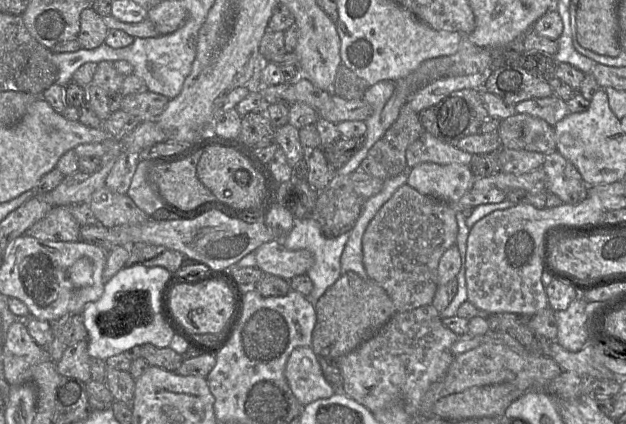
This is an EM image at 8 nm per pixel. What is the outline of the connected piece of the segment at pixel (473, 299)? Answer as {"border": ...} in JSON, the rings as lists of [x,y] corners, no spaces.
{"border":[[[588,195],[578,204],[563,203],[553,208],[537,209],[530,204],[517,203],[511,208],[496,210],[484,216],[470,228],[467,240],[465,264],[467,301],[489,314],[514,313],[532,317],[545,309],[549,304],[541,283],[543,273],[541,250],[546,235],[552,230],[566,227],[578,228],[605,220],[605,212],[607,211],[603,208],[599,198],[595,195]]]}

